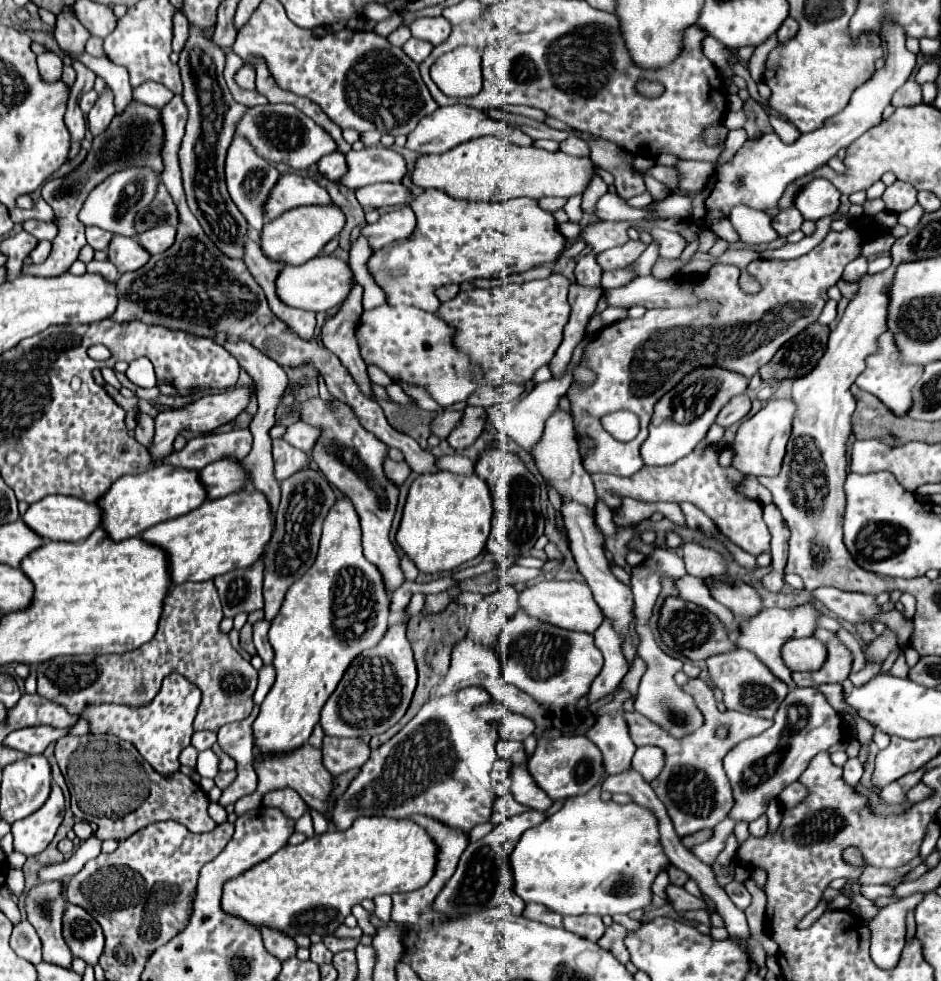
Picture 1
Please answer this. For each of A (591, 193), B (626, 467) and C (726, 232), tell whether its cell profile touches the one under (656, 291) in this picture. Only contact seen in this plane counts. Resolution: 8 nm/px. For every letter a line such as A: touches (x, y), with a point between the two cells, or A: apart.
A: apart
B: touches (679, 306)
C: apart

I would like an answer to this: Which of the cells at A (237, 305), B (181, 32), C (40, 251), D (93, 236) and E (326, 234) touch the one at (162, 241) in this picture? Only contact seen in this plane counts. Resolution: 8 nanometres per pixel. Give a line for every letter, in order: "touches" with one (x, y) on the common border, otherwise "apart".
A: touches (168, 247)
B: apart
C: apart
D: apart
E: apart

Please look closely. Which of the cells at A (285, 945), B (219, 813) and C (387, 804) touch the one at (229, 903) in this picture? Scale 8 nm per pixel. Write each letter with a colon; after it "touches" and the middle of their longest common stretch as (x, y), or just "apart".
A: touches (277, 930)
B: apart
C: touches (370, 816)

